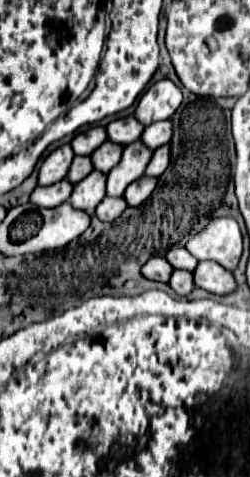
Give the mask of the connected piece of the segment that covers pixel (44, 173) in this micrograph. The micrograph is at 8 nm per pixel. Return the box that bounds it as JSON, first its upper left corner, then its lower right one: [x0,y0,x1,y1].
[37,145,75,187]

